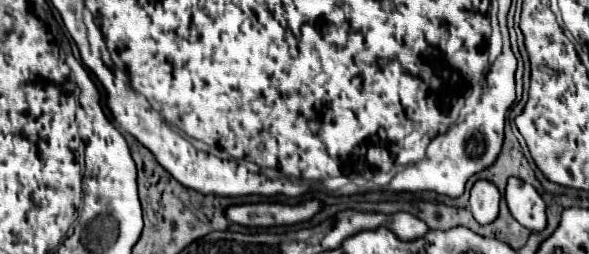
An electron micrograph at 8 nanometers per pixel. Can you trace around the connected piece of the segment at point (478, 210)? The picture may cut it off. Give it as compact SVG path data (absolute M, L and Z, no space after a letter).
M479 180L471 188L469 210L479 224L491 224L499 214L499 200L501 200L501 194L497 186L487 180Z

